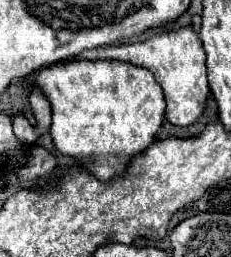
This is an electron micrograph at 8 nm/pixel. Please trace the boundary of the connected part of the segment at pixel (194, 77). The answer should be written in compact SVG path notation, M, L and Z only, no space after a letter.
M191 25L181 27L179 31L169 31L169 33L159 33L153 35L151 39L137 41L137 43L123 43L123 45L113 45L113 47L101 47L93 51L83 51L79 59L95 59L95 57L107 57L107 59L123 59L131 61L135 65L141 65L149 69L155 77L155 81L161 85L163 95L165 95L165 117L179 127L187 127L195 123L203 109L205 101L209 95L209 85L207 85L207 69L205 69L205 49L201 45L199 35L193 31Z

